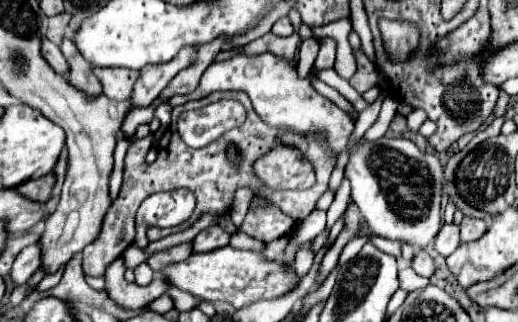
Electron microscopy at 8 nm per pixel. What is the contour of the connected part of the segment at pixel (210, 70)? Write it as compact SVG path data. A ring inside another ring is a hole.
M262 52L262 54L236 54L228 60L214 62L206 68L202 74L202 80L196 88L196 92L186 94L186 96L172 96L168 98L166 104L170 106L180 106L190 100L200 100L208 96L210 92L216 90L242 90L250 96L254 110L258 116L278 128L278 126L290 126L298 132L310 132L310 130L322 130L328 134L328 144L334 150L334 154L340 154L340 150L346 148L348 138L354 130L354 122L342 112L334 102L328 98L320 96L306 80L300 80L296 74L296 62L288 60L284 56L276 56L272 52Z

